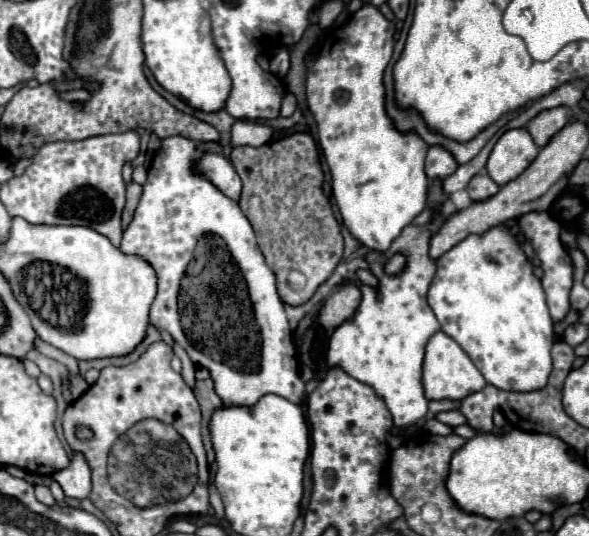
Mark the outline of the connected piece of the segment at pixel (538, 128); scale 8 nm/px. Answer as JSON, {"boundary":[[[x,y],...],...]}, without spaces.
{"boundary":[[[554,107],[548,111],[540,111],[530,123],[528,123],[528,131],[534,139],[534,143],[538,147],[544,147],[552,135],[556,135],[572,117],[572,109],[570,107]]]}

